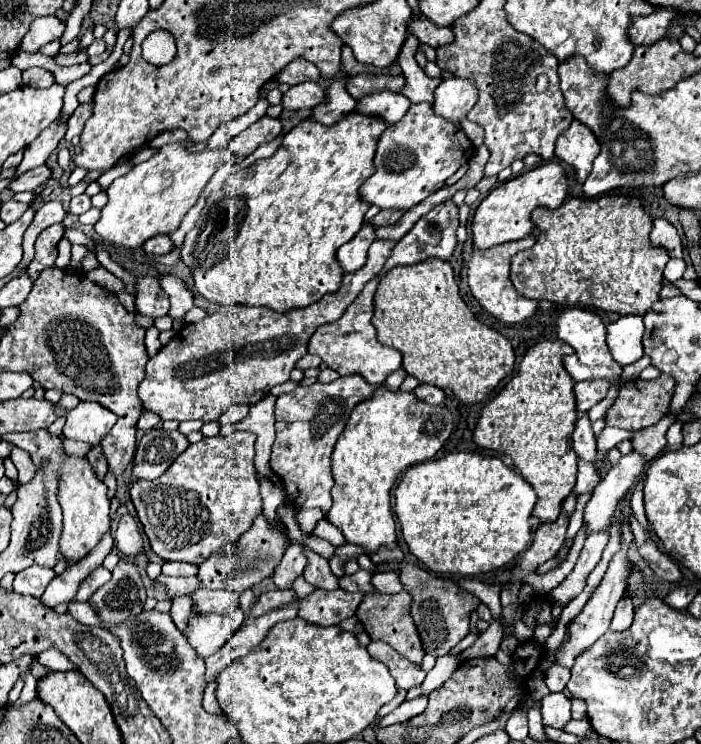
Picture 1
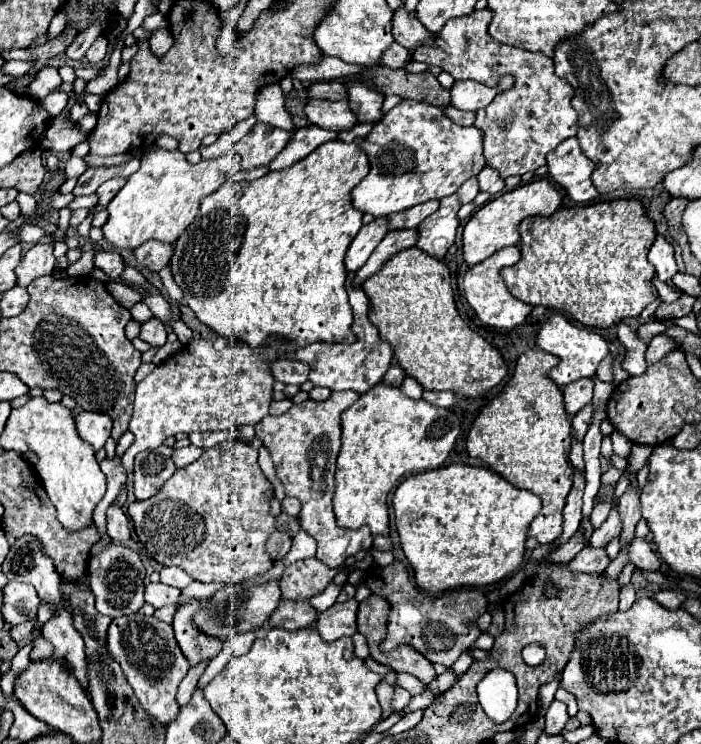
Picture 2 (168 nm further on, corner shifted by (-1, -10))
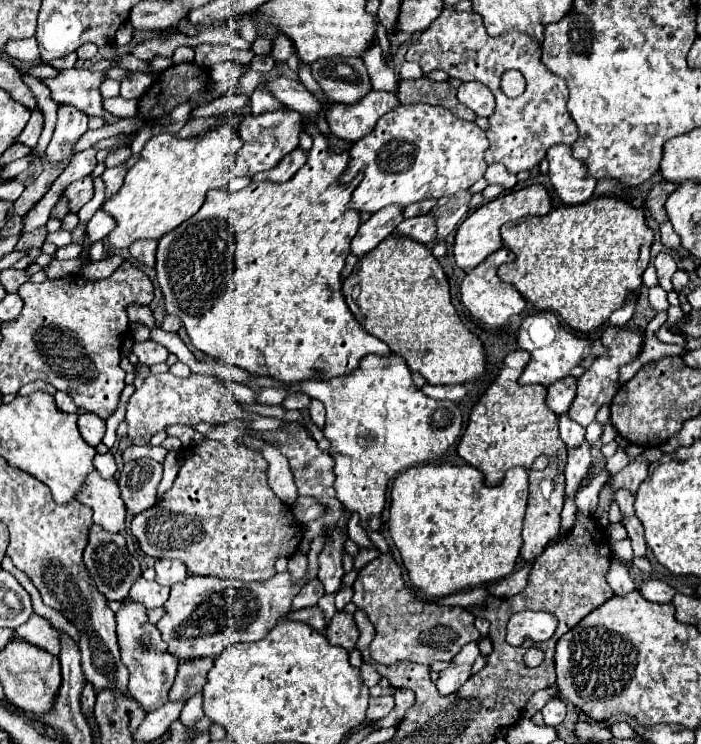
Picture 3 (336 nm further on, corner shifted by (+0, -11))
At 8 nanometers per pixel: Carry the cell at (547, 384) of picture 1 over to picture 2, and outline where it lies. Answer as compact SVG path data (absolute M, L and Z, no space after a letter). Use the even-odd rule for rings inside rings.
M527 350L521 354L513 378L489 404L485 404L467 436L469 456L481 458L483 464L507 482L517 488L529 488L543 500L541 512L527 528L527 538L537 538L539 544L549 544L561 536L561 510L565 506L569 486L573 484L573 466L569 462L569 414L565 414L561 390L545 378L553 366L557 366L557 358L543 350Z

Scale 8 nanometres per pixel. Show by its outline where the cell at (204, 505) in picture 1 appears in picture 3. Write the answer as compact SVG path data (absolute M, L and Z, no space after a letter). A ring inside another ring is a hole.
M206 441L204 445L198 445L194 449L186 449L182 453L184 457L184 463L180 467L180 473L172 485L172 489L168 489L160 503L156 507L150 507L148 511L142 511L140 515L132 517L132 535L138 539L140 543L140 549L150 555L150 557L156 557L156 559L180 559L186 569L194 575L212 575L212 577L222 577L222 579L240 579L240 581L266 581L270 577L276 575L276 569L274 569L274 561L278 557L290 557L294 553L294 549L298 547L300 539L302 539L302 527L298 527L298 523L294 519L288 519L288 521L282 521L280 519L280 511L286 509L286 505L272 493L270 485L268 485L268 479L266 479L266 469L268 469L268 463L266 459L250 449L250 447L244 447L242 443L220 443L220 441Z

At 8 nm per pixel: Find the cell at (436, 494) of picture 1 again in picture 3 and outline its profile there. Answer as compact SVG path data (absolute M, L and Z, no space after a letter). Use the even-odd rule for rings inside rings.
M449 463L410 467L394 479L390 491L390 535L402 555L412 585L426 597L446 597L464 589L494 583L514 571L522 545L522 519L528 501L528 471L514 467L500 485L488 487L480 471Z

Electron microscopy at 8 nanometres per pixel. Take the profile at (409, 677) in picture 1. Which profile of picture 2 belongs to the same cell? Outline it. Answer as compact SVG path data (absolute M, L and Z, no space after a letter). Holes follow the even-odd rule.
M395 688L395 694L393 694L393 698L391 698L391 706L393 706L393 710L397 712L397 710L405 708L405 706L409 704L409 700L411 700L411 694L409 694L407 690Z

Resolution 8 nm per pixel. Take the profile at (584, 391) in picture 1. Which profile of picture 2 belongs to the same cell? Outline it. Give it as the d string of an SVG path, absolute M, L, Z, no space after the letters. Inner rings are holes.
M581 378L577 382L571 382L569 386L561 388L563 392L563 404L565 404L565 412L569 416L573 416L577 410L581 410L587 402L591 402L593 398L593 382L589 378Z

